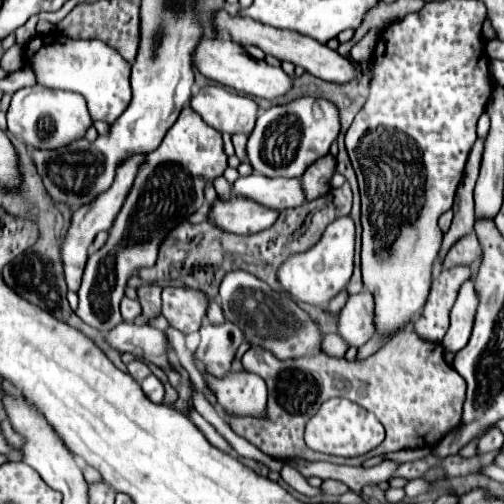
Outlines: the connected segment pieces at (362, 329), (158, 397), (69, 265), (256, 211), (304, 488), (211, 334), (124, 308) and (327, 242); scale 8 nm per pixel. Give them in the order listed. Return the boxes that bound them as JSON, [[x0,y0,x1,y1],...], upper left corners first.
[[337,289,373,347],[141,375,165,403],[61,155,143,291],[209,197,277,235],[280,464,322,497],[193,319,243,375],[121,297,141,321],[277,217,355,305]]

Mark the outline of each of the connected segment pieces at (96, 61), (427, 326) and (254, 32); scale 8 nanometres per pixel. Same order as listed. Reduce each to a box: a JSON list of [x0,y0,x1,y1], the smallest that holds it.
[[25,35,131,123],[413,267,471,343],[215,11,361,85]]

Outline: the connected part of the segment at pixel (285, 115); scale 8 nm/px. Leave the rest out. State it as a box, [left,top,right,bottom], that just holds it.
[247,97,339,177]

